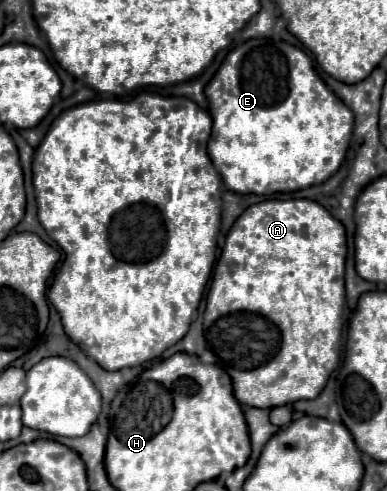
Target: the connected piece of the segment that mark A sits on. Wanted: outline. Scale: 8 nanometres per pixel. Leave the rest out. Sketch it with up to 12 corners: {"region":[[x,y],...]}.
{"region":[[312,200],[234,222],[204,338],[236,398],[338,366],[344,226]]}

